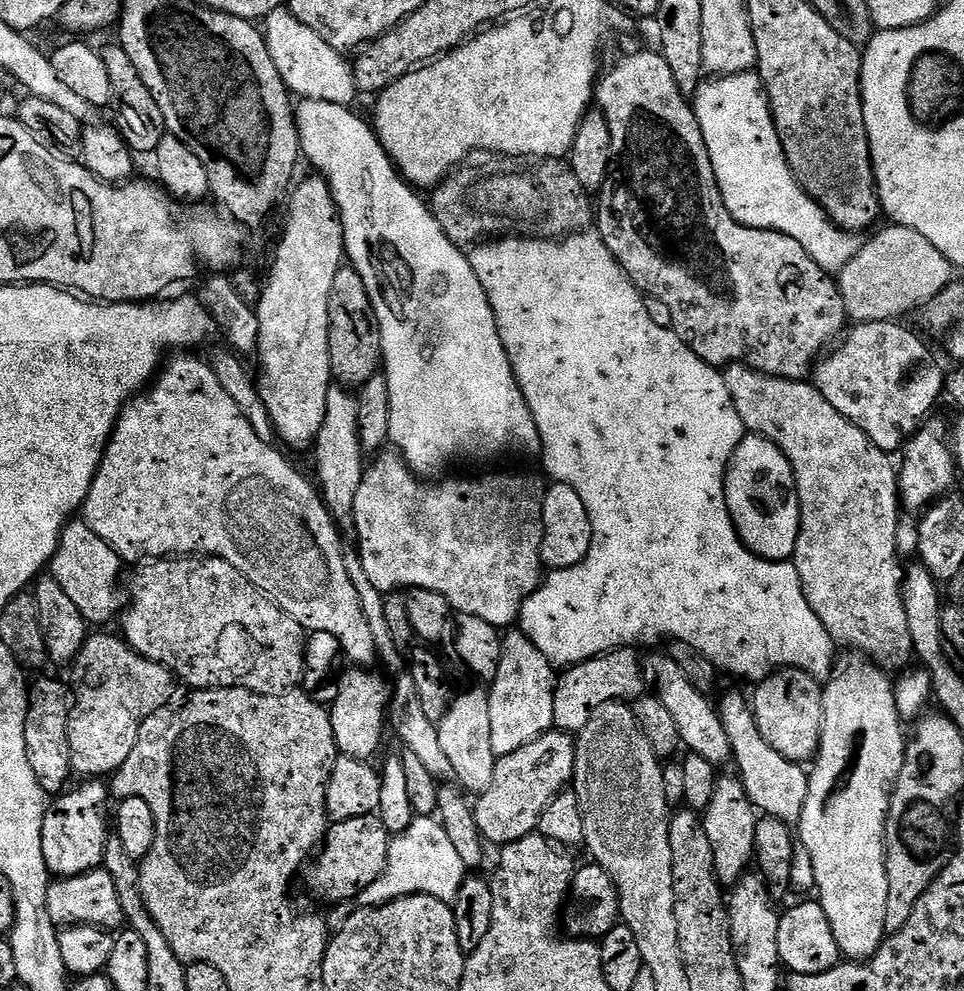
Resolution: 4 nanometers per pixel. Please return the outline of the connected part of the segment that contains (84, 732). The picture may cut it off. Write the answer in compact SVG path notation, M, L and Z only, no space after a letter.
M100 630L89 635L82 646L79 656L74 661L74 668L80 671L80 681L70 696L68 709L68 737L70 738L70 754L72 770L80 778L111 777L130 758L130 750L134 750L134 742L138 742L138 730L142 722L154 710L173 699L173 673L162 664L155 664L139 656L119 635L111 636L108 630Z

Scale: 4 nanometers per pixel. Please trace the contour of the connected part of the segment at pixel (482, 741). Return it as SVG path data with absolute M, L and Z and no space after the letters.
M483 689L470 690L457 699L455 697L449 703L447 714L437 727L440 745L450 759L457 783L467 793L479 796L490 786L498 759L491 745L490 706L487 693Z

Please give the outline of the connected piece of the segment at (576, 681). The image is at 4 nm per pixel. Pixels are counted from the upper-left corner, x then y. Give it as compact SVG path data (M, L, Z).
M618 648L605 656L595 656L581 664L574 664L555 681L554 725L559 731L579 734L596 709L604 704L631 702L645 695L646 681L641 668L641 657L635 656L632 648Z

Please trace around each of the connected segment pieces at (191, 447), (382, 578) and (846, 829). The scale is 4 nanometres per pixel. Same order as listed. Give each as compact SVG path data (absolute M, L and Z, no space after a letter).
M176 354L172 361L159 369L158 375L151 381L150 387L139 393L131 402L124 405L124 411L116 419L116 429L108 440L104 451L102 462L96 471L94 482L90 486L90 494L86 494L82 509L84 523L102 538L118 555L121 561L140 560L145 558L192 558L199 554L201 557L217 556L230 566L234 566L253 586L272 597L272 601L282 609L290 618L294 618L309 633L325 632L332 634L341 644L341 653L352 659L351 663L356 666L372 666L377 663L378 655L375 646L373 631L362 610L362 603L359 601L358 593L354 590L354 583L346 572L346 563L343 561L343 550L345 545L340 542L342 533L328 512L323 497L320 496L317 485L311 479L308 480L292 468L292 464L283 456L285 453L279 447L271 448L273 445L267 440L258 438L254 434L254 426L246 422L242 410L234 403L234 398L222 390L222 382L214 374L211 363L199 360L196 354Z
M385 451L373 460L376 461L373 464L371 461L367 465L362 486L358 486L358 498L354 498L354 522L356 523L354 539L357 540L355 543L358 545L362 564L370 580L374 582L374 586L383 594L414 588L436 591L449 601L451 607L460 616L477 616L482 618L482 622L490 622L490 626L495 628L511 629L519 621L522 606L528 601L530 594L534 594L540 587L546 575L546 565L542 554L545 482L543 483L536 476L531 476L528 472L492 472L489 476L468 476L465 480L441 479L439 482L425 482L404 463L404 457L395 451Z
M856 664L845 672L838 672L822 688L820 748L810 768L809 793L798 825L798 840L804 844L813 860L814 874L811 879L815 891L820 891L818 903L830 922L830 930L834 934L834 942L838 942L841 957L852 962L863 962L869 960L886 939L884 923L888 887L884 865L884 827L892 788L902 770L906 734L900 730L902 719L895 706L892 680L888 681L872 664Z

